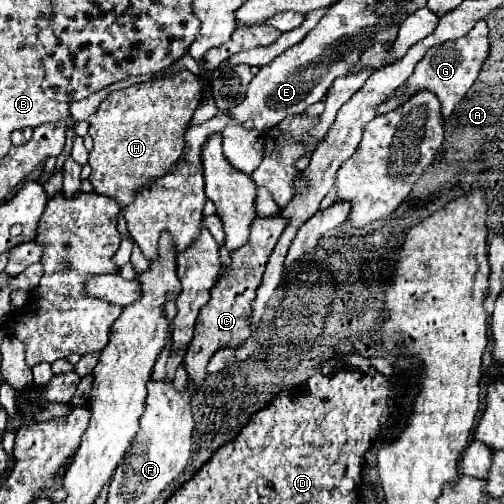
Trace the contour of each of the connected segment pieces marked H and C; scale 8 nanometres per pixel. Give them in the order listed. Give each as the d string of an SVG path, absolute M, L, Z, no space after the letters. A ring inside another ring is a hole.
M181 70L169 78L153 78L111 92L89 118L89 134L95 140L89 152L89 164L93 168L89 180L93 188L99 194L115 198L125 208L141 188L161 178L183 152L183 134L199 104L201 88L203 84L197 76Z
M281 216L255 218L255 222L251 226L251 244L247 244L231 254L231 266L219 276L217 284L213 286L209 302L199 310L197 324L195 324L195 336L189 344L185 360L183 360L183 368L189 378L187 384L191 390L197 390L205 382L205 378L207 378L205 366L217 350L227 348L227 346L239 348L251 336L249 318L253 312L253 300L257 296L257 286L261 284L263 272L267 266L267 258L271 256L283 228L285 228L285 220ZM255 244L259 244L259 246L255 246Z

